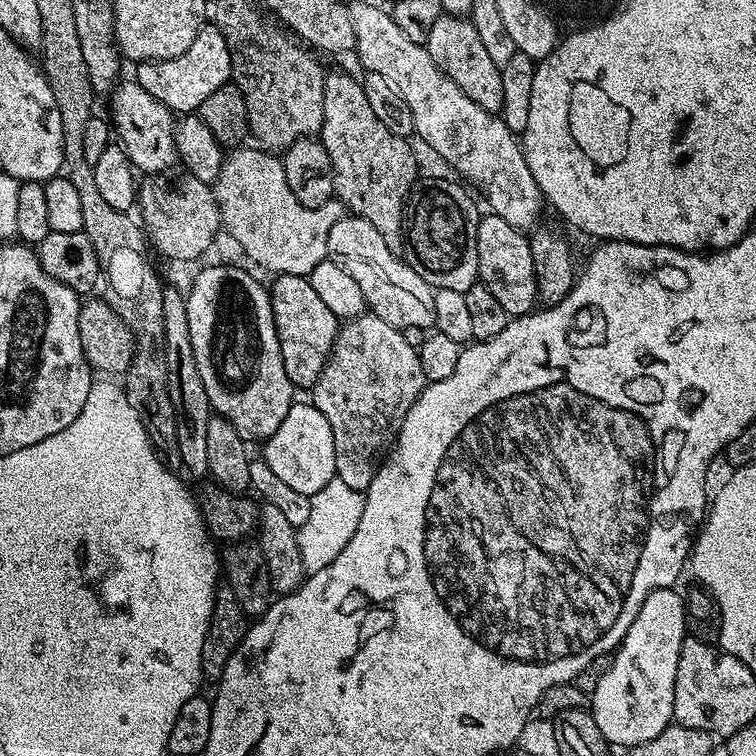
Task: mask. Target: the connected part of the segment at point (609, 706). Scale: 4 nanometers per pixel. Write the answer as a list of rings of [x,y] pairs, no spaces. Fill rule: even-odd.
[[[675,587],[654,590],[642,602],[642,610],[630,622],[630,630],[619,641],[612,657],[612,665],[606,674],[602,674],[602,682],[598,682],[598,690],[590,698],[590,711],[594,722],[598,722],[598,730],[608,740],[609,745],[624,744],[631,746],[650,742],[650,738],[658,738],[662,730],[673,723],[674,682],[678,674],[678,658],[682,650],[682,642],[688,632],[688,617],[684,615],[684,596],[676,593]]]

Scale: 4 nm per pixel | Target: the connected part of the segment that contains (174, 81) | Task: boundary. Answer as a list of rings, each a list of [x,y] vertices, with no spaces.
[[[206,26],[190,42],[190,50],[186,54],[178,54],[178,58],[169,60],[145,60],[135,65],[134,79],[146,90],[146,94],[154,94],[158,102],[176,114],[192,114],[200,109],[202,102],[214,94],[223,84],[229,83],[232,75],[230,50],[226,46],[226,38],[215,26]]]

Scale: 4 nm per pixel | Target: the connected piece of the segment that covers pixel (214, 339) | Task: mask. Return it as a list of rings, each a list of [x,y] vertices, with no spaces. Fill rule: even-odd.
[[[224,265],[201,267],[199,271],[192,280],[192,289],[186,292],[186,299],[190,318],[190,346],[194,346],[194,362],[206,390],[206,398],[211,409],[218,414],[223,413],[224,404],[229,403],[226,409],[228,421],[240,431],[240,435],[249,441],[263,442],[274,434],[274,430],[278,430],[278,426],[282,426],[282,418],[286,418],[294,402],[294,389],[290,378],[286,378],[286,366],[282,366],[282,350],[278,346],[278,334],[274,326],[272,297],[259,279],[240,268]],[[231,376],[252,377],[231,396],[224,392],[224,380]]]

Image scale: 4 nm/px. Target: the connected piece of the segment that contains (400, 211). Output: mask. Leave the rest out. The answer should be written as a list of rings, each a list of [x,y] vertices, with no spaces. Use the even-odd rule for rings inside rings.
[[[329,71],[324,77],[323,86],[323,126],[318,139],[330,154],[332,173],[334,174],[334,196],[344,205],[351,215],[362,216],[378,234],[382,234],[382,242],[395,249],[398,244],[398,222],[404,218],[404,202],[408,191],[418,179],[416,173],[416,156],[412,153],[409,141],[398,134],[390,134],[370,107],[361,81],[344,72]]]

